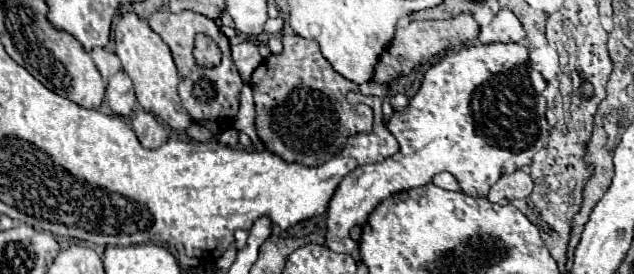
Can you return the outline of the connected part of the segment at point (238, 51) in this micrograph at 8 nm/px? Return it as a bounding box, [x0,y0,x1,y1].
[231,44,263,82]

